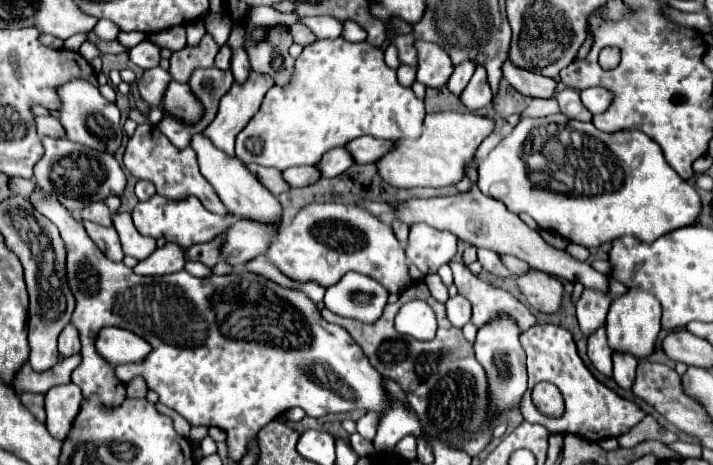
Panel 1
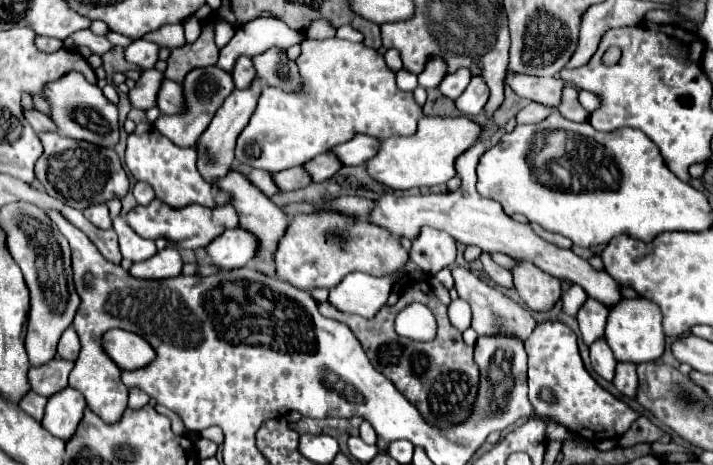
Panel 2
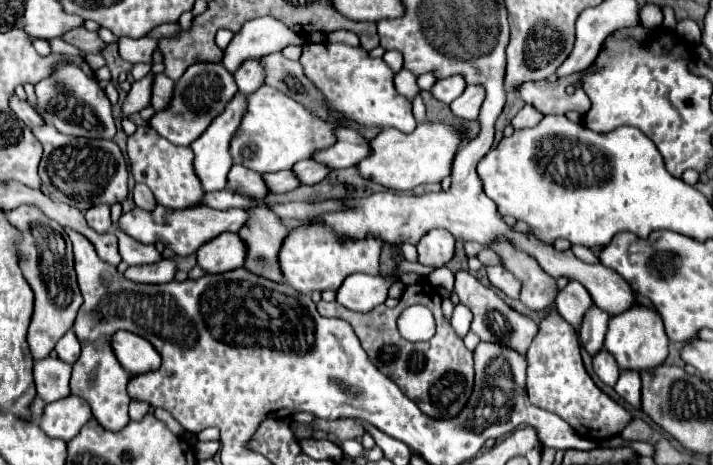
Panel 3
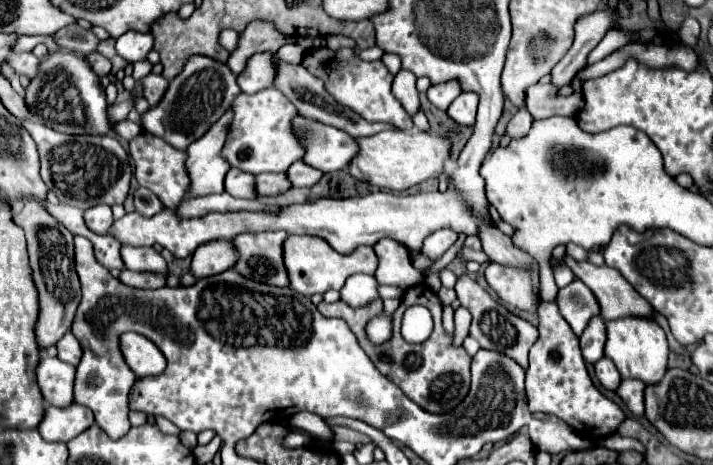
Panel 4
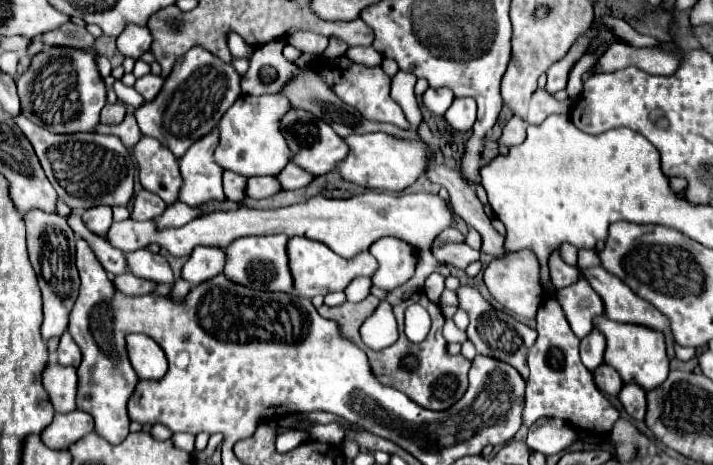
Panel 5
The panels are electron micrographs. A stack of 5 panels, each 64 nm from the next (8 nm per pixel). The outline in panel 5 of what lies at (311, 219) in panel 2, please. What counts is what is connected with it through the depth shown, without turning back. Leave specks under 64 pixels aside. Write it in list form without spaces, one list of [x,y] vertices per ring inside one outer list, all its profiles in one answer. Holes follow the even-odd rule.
[[[300,236],[290,238],[288,258],[290,258],[290,272],[294,278],[294,288],[308,298],[314,298],[318,294],[326,296],[330,292],[344,292],[344,288],[354,278],[360,278],[360,276],[370,278],[378,270],[378,262],[370,252],[358,254],[356,258],[350,258],[350,260],[344,260],[338,254],[334,254],[328,246],[314,242],[314,240],[308,240],[308,238],[300,238]]]

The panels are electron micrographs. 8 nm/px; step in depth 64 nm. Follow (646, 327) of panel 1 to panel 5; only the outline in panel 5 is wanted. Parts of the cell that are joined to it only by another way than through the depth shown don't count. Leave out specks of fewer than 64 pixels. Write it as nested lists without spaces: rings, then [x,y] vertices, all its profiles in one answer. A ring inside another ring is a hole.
[[[596,316],[594,328],[606,336],[608,346],[606,346],[604,362],[620,374],[624,384],[638,384],[642,390],[650,392],[668,378],[668,356],[666,356],[666,342],[662,334],[656,334],[656,330],[648,330],[644,326],[620,324],[606,316]]]

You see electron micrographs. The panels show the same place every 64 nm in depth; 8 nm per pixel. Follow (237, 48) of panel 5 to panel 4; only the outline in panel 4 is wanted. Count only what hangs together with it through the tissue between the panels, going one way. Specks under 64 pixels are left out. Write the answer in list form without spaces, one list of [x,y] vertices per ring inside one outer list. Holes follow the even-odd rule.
[[[224,30],[220,36],[220,42],[224,44],[224,48],[232,52],[236,47],[239,39],[239,34],[234,30]]]

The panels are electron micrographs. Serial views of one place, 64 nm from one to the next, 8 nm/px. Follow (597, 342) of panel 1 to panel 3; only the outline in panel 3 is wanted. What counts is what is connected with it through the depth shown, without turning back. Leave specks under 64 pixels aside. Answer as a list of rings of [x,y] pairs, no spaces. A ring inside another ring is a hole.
[[[606,350],[596,354],[596,358],[594,358],[594,372],[608,386],[614,386],[618,382],[618,376],[620,376],[620,370],[618,370],[614,358]]]

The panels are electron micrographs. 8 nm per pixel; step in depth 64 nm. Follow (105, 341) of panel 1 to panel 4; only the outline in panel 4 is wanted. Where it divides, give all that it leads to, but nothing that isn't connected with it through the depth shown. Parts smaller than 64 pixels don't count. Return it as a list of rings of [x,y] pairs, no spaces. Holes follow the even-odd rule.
[[[126,332],[120,336],[120,348],[124,360],[128,362],[130,370],[138,378],[158,376],[166,368],[166,358],[156,344],[152,344],[146,336],[136,332]]]

